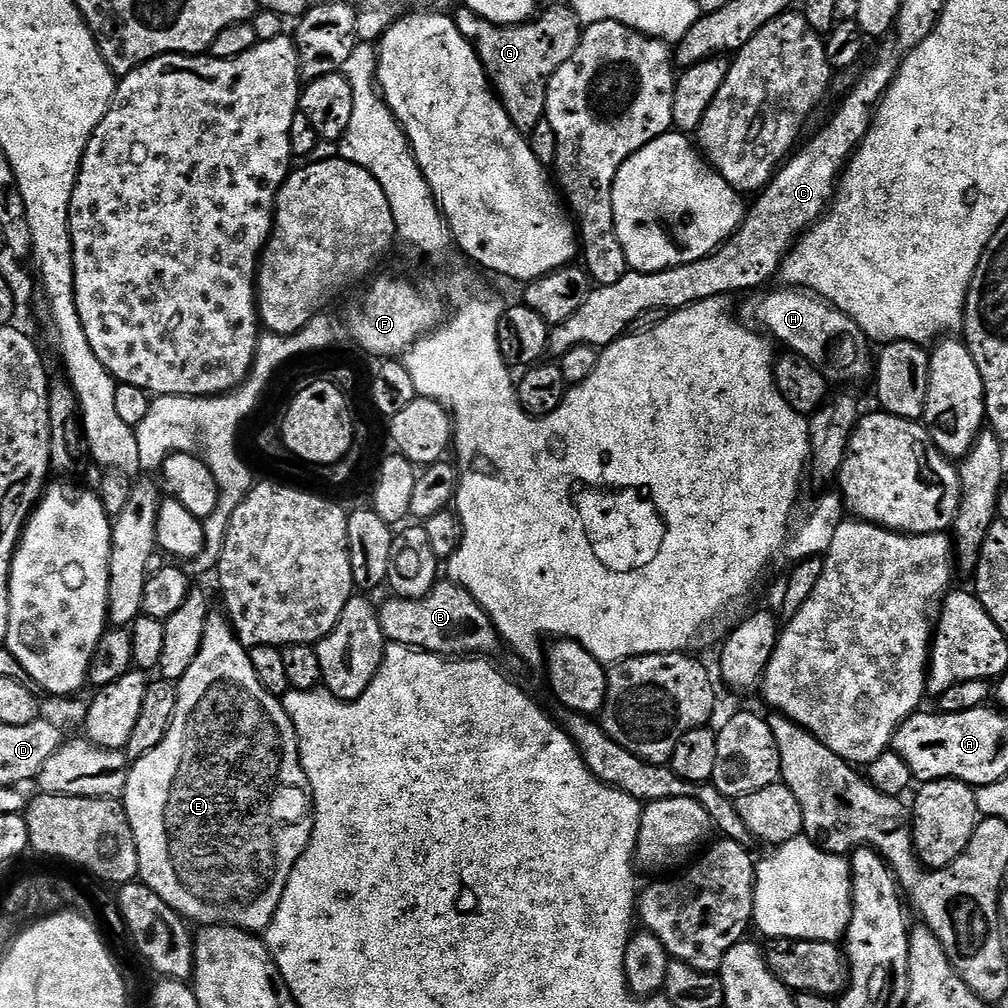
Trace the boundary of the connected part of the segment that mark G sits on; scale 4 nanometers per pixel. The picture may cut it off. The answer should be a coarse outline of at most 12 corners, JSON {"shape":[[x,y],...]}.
{"shape":[[460,6],[518,131],[545,119],[550,78],[578,50],[571,7],[492,24]]}

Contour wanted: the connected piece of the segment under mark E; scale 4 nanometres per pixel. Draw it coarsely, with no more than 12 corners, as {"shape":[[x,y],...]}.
{"shape":[[213,611],[122,803],[139,879],[260,934],[310,842],[300,739]]}

